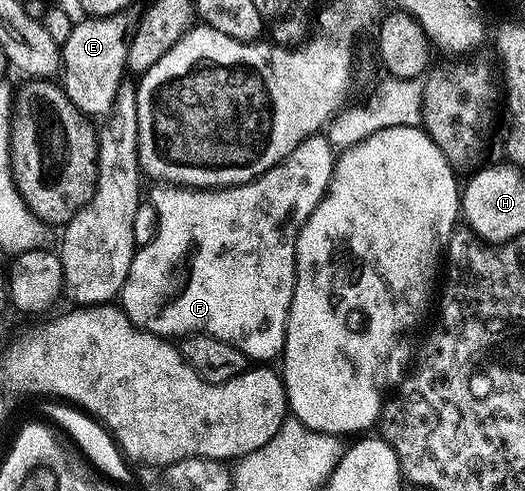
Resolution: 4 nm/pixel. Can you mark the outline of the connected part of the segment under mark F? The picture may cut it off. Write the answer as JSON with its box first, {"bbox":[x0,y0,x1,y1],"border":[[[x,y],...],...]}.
{"bbox":[118,135,337,363],"border":[[[324,135],[302,139],[302,143],[298,143],[298,147],[294,147],[294,151],[290,151],[290,155],[286,155],[286,159],[282,159],[274,167],[270,167],[270,171],[266,171],[261,177],[255,177],[254,180],[247,181],[244,185],[230,185],[217,190],[194,189],[170,184],[156,187],[160,189],[154,190],[150,197],[150,203],[156,209],[156,234],[150,243],[137,248],[136,254],[132,256],[128,278],[124,281],[118,294],[119,304],[129,319],[139,329],[145,329],[147,333],[157,333],[159,337],[183,339],[189,335],[203,335],[222,339],[226,343],[238,347],[238,351],[242,351],[245,357],[256,363],[271,362],[268,361],[271,357],[279,358],[284,352],[286,323],[296,282],[296,240],[306,219],[310,219],[314,207],[318,207],[318,203],[324,198],[328,184],[332,182],[332,169],[336,165],[337,154],[332,153],[333,142],[329,141],[324,138]]]}

